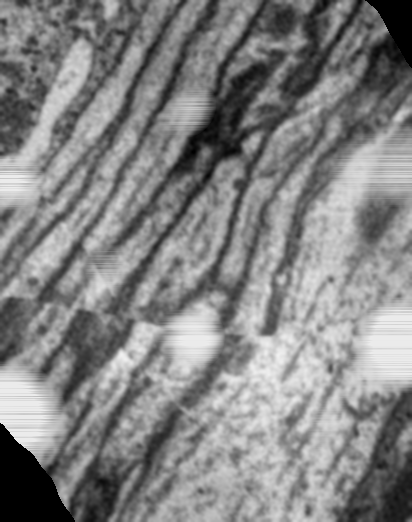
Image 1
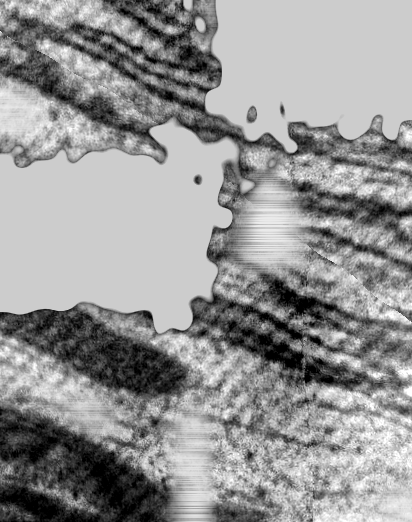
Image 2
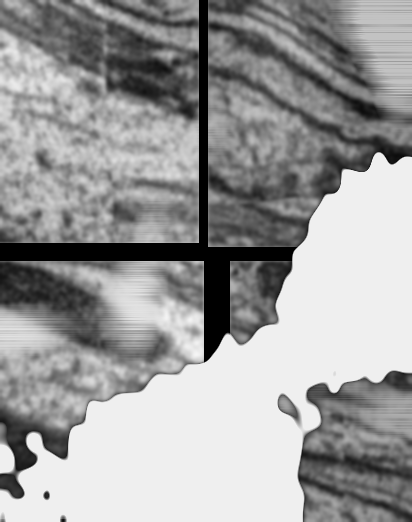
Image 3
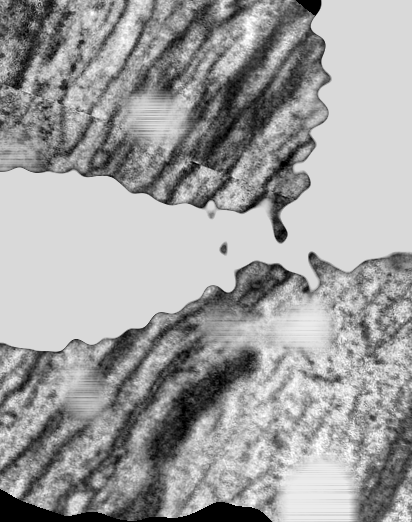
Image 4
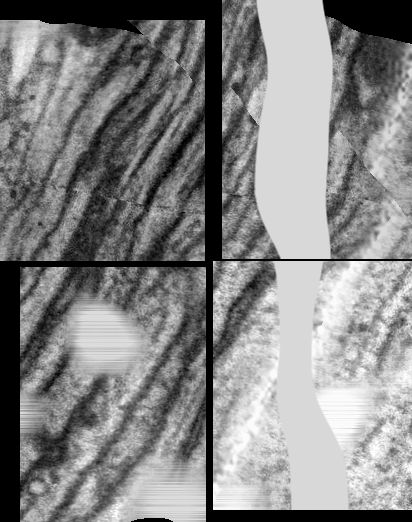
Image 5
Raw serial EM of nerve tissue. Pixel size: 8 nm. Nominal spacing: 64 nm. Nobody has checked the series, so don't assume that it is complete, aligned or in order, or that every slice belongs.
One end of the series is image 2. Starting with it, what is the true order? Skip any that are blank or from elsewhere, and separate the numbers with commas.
2, 3, 1, 5, 4

